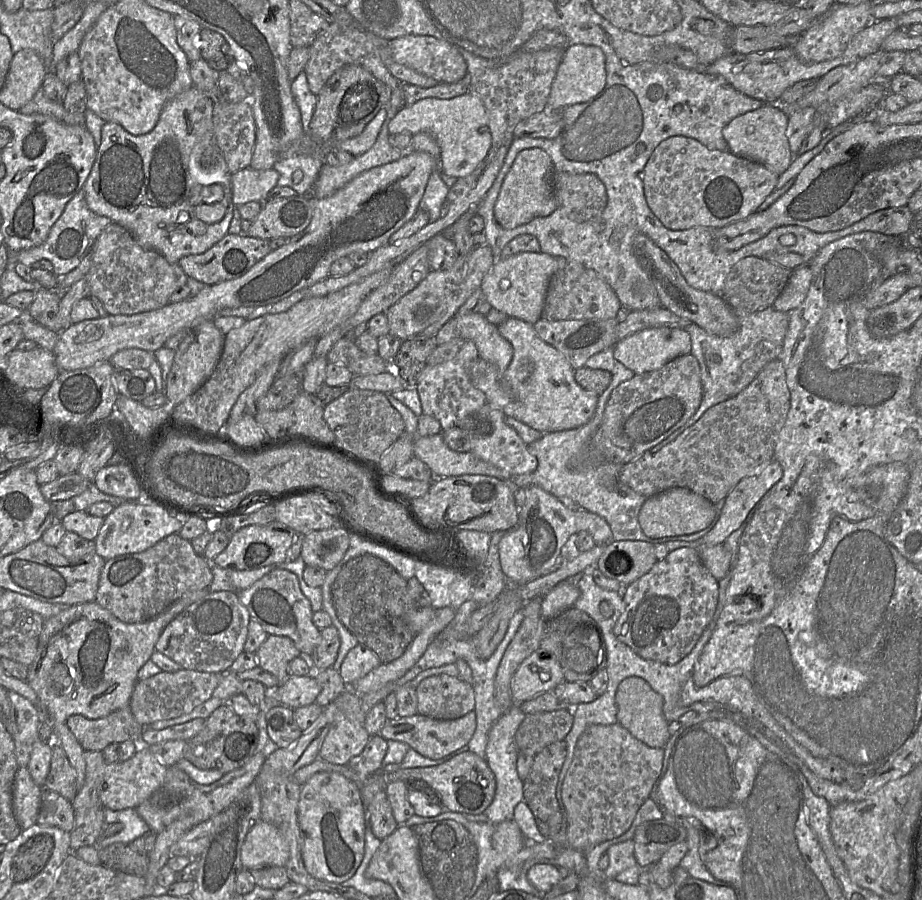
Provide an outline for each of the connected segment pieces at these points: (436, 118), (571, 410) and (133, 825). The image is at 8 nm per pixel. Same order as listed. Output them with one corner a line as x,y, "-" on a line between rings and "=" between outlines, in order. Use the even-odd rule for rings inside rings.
468,91
450,99
424,98
410,106
402,106
388,124
390,135
425,132
433,137
440,148
439,173
463,178
469,175
486,158
491,148
487,111
480,97
=
509,317
498,325
498,331
513,347
513,358
507,369
500,371
495,365
479,357
471,363
470,370
472,384
485,394
490,406
542,433
576,428
591,420
597,408
599,395
584,390
576,382
575,369
561,352
538,336
533,324
=
135,808
122,810
104,809
105,823
112,824
119,822
123,824
123,829
113,836
100,837
96,847
105,847
112,843
130,843
150,830
147,823
138,815

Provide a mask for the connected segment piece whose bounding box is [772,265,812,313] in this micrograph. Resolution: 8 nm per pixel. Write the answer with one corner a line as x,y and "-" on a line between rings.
808,265
791,270
789,279
772,307
783,313
789,313
797,308
805,299
811,283
811,271

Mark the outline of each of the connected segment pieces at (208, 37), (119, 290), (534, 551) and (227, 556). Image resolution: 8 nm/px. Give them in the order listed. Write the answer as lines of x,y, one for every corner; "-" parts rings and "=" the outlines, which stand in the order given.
206,28
197,35
197,48
203,60
216,72
226,70
228,65
235,60
225,38
=
110,223
92,245
87,282
90,294
102,302
109,315
133,315
160,309
170,304
171,295
186,285
187,279
178,264
172,264
158,252
140,246
119,224
=
538,486
527,487
518,524
499,543
503,574
511,584
522,585
549,573
565,560
561,556
562,548
568,546
569,538
580,531
591,534
595,543
607,544
612,538
611,528
601,516
584,509
570,509
=
275,520
267,525
249,525
230,537
227,547
212,563
226,570
254,570
268,565
280,565
287,559
287,552
296,532

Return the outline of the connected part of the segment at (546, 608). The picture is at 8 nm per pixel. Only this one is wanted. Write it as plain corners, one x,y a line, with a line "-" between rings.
577,574
567,581
562,581
542,598
541,610
545,620
551,619
561,612
574,607
580,596
580,590
576,582
581,575

